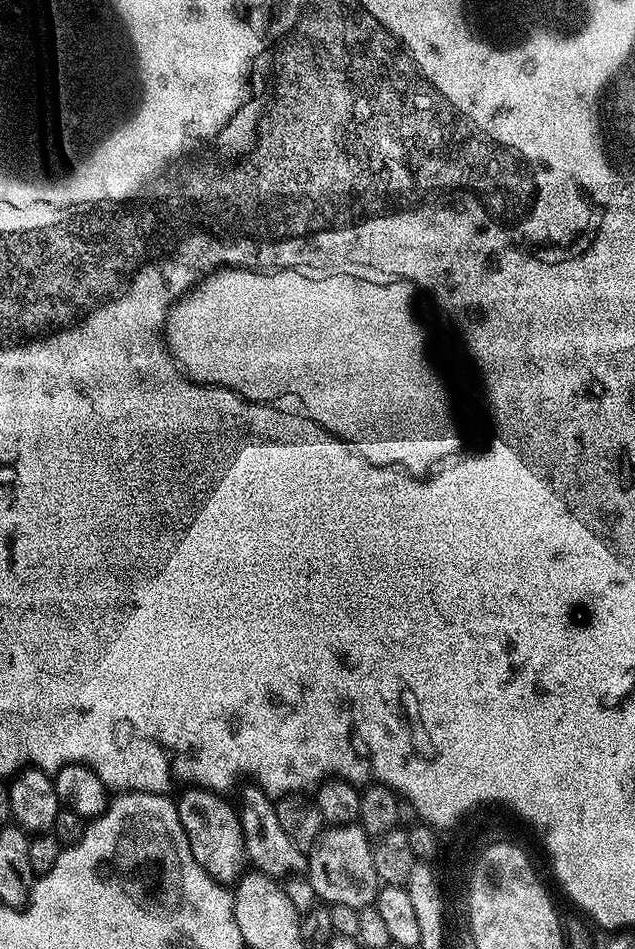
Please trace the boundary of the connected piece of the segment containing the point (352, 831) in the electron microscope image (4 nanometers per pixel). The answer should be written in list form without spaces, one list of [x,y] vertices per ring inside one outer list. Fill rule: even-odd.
[[[337,824],[325,827],[307,853],[307,877],[317,897],[325,905],[350,906],[357,910],[375,905],[376,893],[382,885],[374,870],[373,841],[367,832],[355,824]]]

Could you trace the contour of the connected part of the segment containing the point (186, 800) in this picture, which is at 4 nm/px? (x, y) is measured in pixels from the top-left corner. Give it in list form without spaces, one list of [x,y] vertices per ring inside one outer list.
[[[188,786],[183,791],[181,796],[175,797],[176,809],[182,830],[186,830],[186,838],[190,838],[190,850],[194,850],[194,858],[198,858],[198,866],[219,884],[235,885],[246,868],[239,811],[233,805],[231,808],[221,793],[210,788]]]

